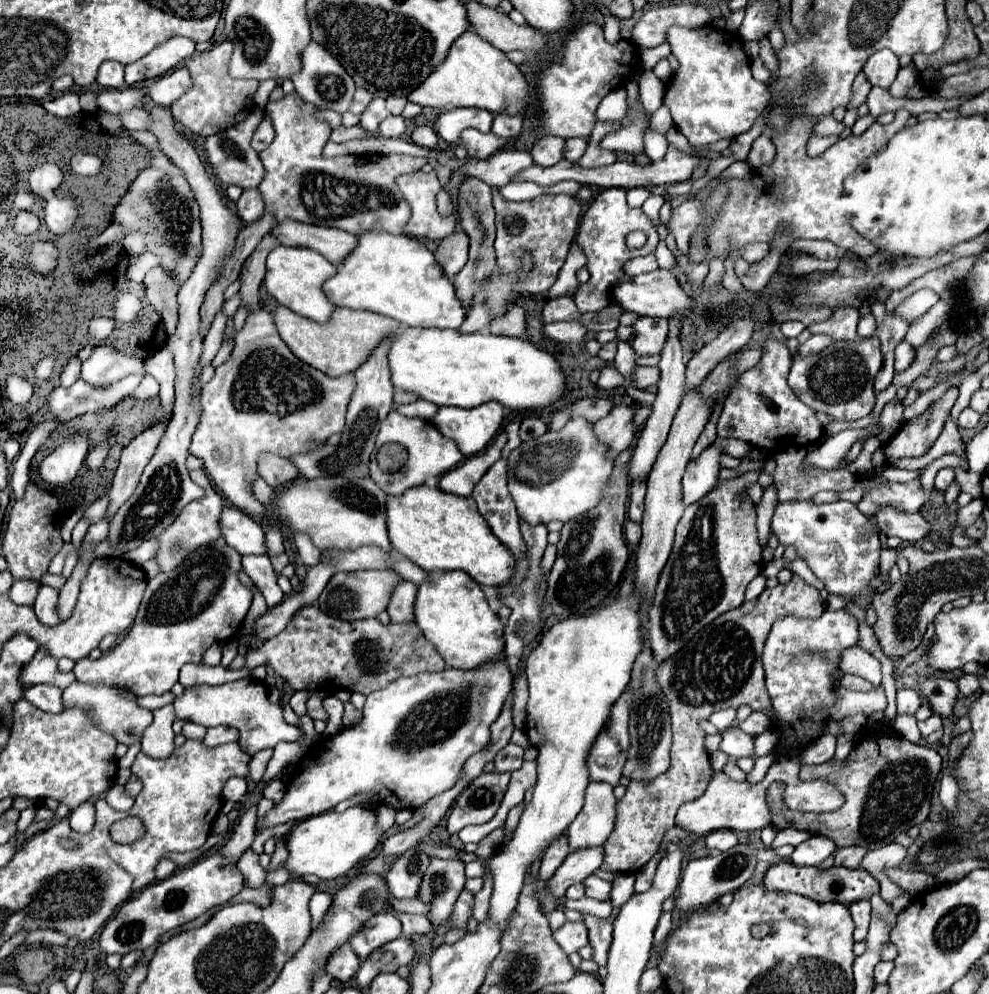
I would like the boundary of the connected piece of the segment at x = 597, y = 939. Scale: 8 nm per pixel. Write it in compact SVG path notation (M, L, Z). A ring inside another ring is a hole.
M582 914L582 916L584 916L584 922L588 926L590 946L594 948L592 960L598 966L606 966L606 954L608 954L608 948L612 944L612 922L602 920L598 916L590 916L590 914Z

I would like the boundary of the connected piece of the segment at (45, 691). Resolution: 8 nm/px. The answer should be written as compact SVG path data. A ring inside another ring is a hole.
M40 684L40 686L32 686L24 690L24 700L32 702L36 708L44 710L44 712L62 712L62 690L56 686L48 686L48 684Z

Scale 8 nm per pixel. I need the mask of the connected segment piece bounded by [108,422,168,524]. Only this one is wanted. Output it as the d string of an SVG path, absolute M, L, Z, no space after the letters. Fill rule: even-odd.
M160 422L148 430L144 430L140 436L136 436L122 452L119 459L119 466L110 488L110 504L108 504L108 524L112 522L116 510L134 494L138 480L144 472L144 466L150 462L152 454L156 452L164 432L166 422Z

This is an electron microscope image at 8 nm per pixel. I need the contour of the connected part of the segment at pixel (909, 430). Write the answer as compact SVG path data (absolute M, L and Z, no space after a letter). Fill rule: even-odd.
M950 388L940 400L934 402L934 410L930 414L922 414L906 422L882 448L886 462L892 464L900 458L918 458L924 452L928 452L930 446L940 436L942 426L956 398L958 398L958 388Z

